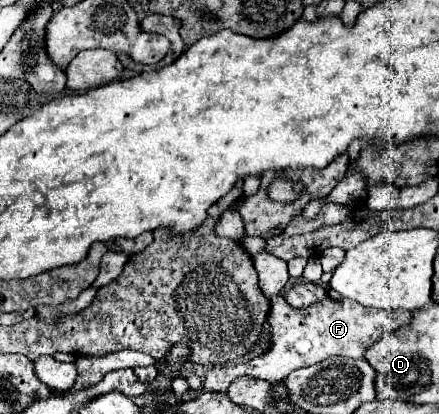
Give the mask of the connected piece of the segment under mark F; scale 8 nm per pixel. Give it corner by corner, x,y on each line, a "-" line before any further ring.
261,251
253,257
253,265
259,273
259,287
271,301
269,311
269,325
271,325
271,347
253,357
251,361
229,365
229,367
213,367
207,373
207,379
203,383
203,391
223,391
227,393
229,383
235,377
249,375
257,379
265,379
269,383
277,379
285,379
285,375
293,373
299,367
307,367
319,361
325,361
329,357
351,357
351,359
363,359
365,351
381,339
381,335
387,335
403,325
409,325
409,319
413,311
385,311
385,309
371,309
363,307
357,301
345,299
343,295
337,295
337,291
329,289
327,297
311,305
305,311
297,311
287,305
287,301
280,296
280,291
289,279
287,261
269,255
267,251

